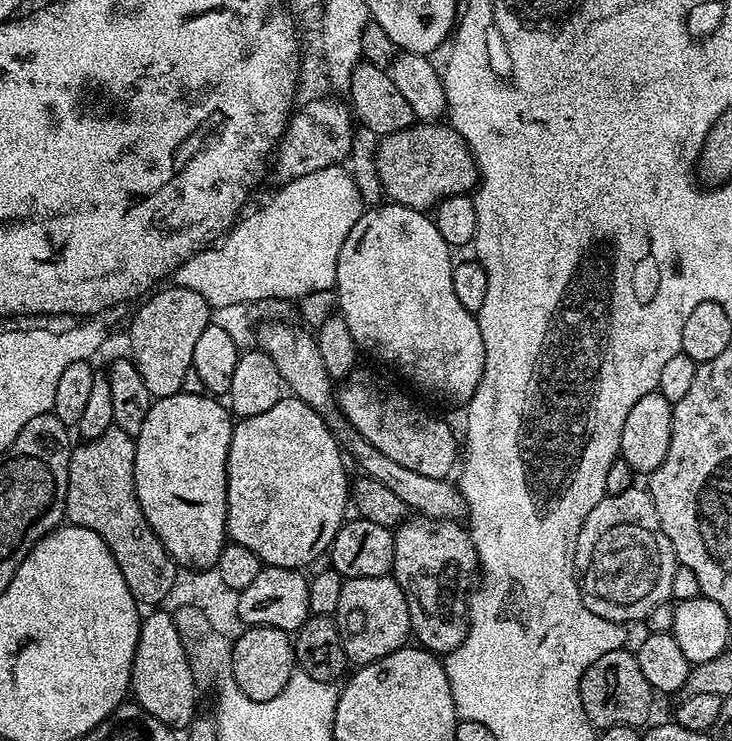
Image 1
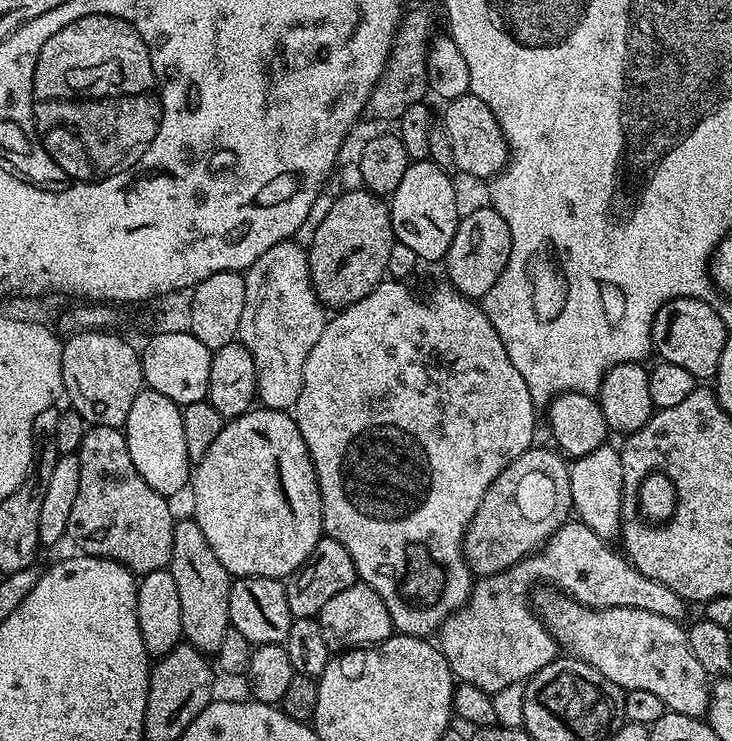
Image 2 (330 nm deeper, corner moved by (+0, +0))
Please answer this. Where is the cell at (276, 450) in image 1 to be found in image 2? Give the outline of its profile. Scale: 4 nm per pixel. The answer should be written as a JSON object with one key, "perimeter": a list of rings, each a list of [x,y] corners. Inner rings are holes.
{"perimeter":[[[256,406],[240,416],[231,417],[205,456],[195,461],[190,483],[194,490],[194,518],[229,577],[287,578],[306,562],[324,535],[316,471],[296,425],[296,417],[287,411]]]}

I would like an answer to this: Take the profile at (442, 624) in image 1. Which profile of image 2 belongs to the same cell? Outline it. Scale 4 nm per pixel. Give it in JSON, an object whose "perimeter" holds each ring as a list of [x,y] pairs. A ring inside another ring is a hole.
{"perimeter":[[[569,522],[543,548],[524,557],[507,572],[479,577],[472,585],[468,601],[446,617],[438,629],[438,647],[453,677],[461,684],[495,694],[527,681],[542,666],[557,659],[557,642],[530,607],[528,584],[524,580],[529,580],[532,586],[541,582],[558,586],[559,591],[588,608],[630,606],[662,614],[662,618],[685,619],[686,602],[678,593],[662,582],[646,578],[619,551],[616,553],[604,544],[605,537],[595,536],[585,524]]]}

